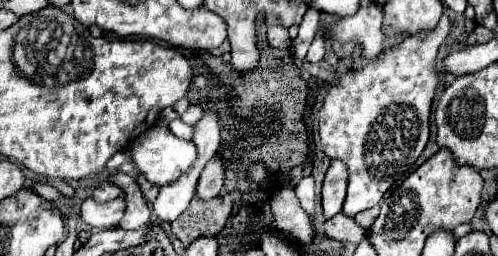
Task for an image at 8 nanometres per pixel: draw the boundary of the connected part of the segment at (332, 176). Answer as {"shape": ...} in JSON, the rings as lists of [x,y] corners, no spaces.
{"shape":[[[334,159],[330,163],[330,169],[328,169],[324,185],[322,185],[322,209],[324,209],[326,219],[330,219],[342,211],[342,203],[346,197],[346,185],[348,185],[346,165],[342,161]]]}

